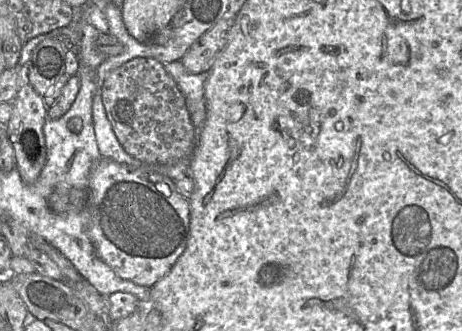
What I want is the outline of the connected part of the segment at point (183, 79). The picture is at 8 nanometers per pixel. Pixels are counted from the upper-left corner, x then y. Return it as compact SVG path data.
M178 61L164 64L166 72L173 78L184 95L191 121L196 129L196 139L206 119L204 86L208 72L193 74L187 71L183 63Z

